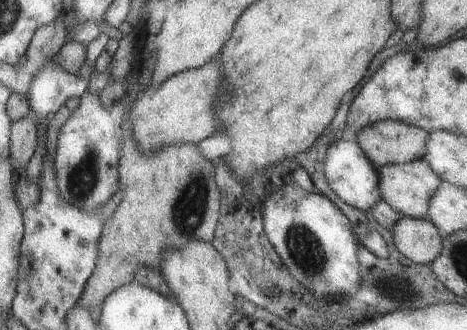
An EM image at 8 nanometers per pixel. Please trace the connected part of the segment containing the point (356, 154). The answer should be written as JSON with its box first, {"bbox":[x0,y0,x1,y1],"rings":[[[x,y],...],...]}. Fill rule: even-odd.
{"bbox":[323,138,380,210],"rings":[[[342,138],[327,146],[323,160],[323,176],[333,194],[337,194],[339,200],[356,210],[370,210],[371,206],[380,200],[377,169],[351,138]]]}

